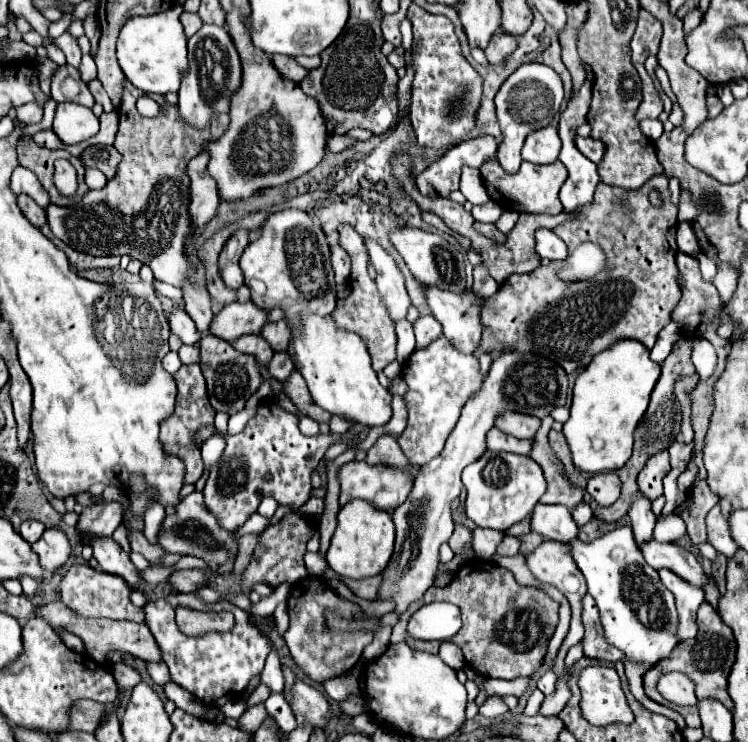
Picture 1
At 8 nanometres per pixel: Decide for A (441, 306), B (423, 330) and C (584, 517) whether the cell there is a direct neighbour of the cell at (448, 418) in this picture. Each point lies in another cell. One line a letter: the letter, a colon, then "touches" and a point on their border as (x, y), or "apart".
A: touches (456, 347)
B: touches (430, 343)
C: apart

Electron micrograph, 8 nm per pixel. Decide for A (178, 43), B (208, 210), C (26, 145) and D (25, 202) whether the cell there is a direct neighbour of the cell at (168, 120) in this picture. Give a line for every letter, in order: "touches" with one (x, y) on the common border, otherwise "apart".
A: touches (137, 87)
B: touches (190, 191)
C: touches (71, 204)
D: touches (45, 215)

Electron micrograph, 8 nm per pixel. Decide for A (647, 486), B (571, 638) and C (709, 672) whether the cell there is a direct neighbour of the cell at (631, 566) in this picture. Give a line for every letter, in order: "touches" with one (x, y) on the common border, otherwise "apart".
A: apart
B: touches (577, 567)
C: touches (667, 658)

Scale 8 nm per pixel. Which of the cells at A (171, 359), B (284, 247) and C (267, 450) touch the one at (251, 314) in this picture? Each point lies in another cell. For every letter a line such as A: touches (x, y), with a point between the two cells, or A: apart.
A: apart
B: touches (258, 305)
C: apart

